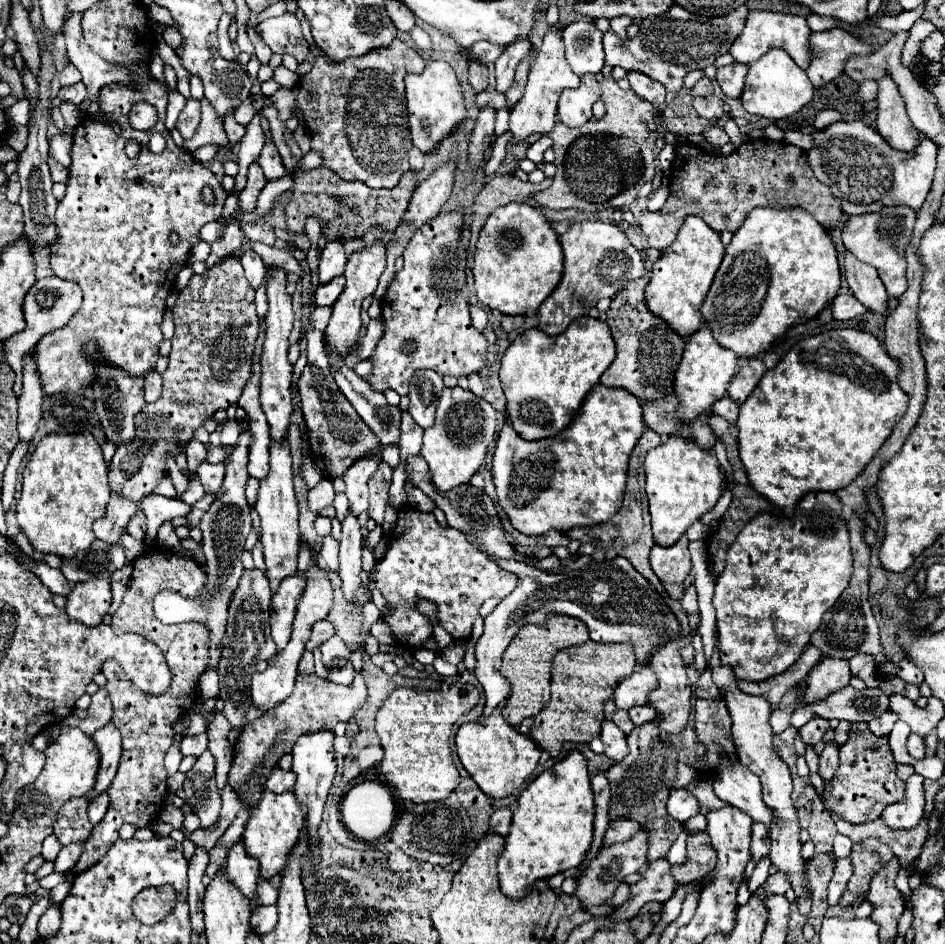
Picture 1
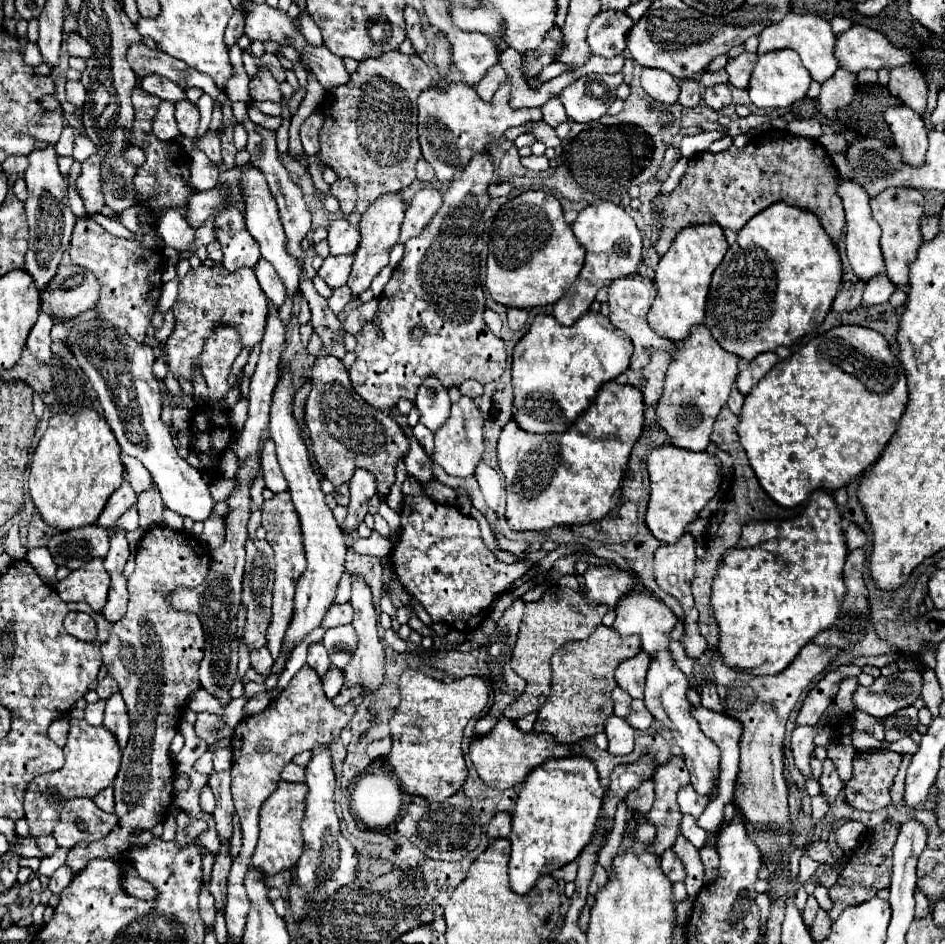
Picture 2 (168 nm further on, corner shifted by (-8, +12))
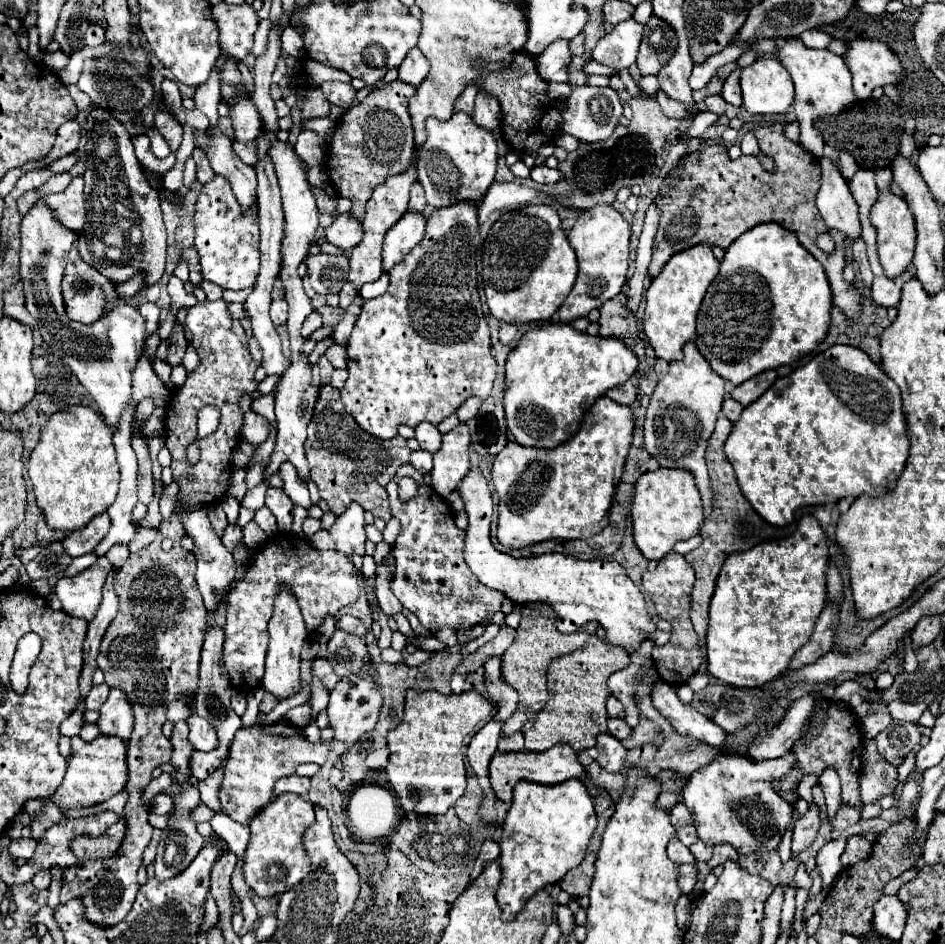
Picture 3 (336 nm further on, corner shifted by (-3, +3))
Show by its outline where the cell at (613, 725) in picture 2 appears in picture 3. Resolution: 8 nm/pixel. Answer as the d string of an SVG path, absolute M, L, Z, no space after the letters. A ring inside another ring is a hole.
M600 733L598 735L598 743L596 743L596 749L598 749L598 765L610 773L618 773L624 769L624 759L626 759L626 749L624 745L612 737L610 733Z

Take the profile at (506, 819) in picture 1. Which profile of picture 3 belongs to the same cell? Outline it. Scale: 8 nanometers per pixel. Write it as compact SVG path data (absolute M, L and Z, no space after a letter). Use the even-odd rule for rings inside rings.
M492 839L484 841L484 843L482 843L482 849L480 849L480 853L478 853L478 863L480 863L480 865L474 865L472 879L476 879L476 877L482 873L482 869L484 869L490 861L494 861L494 859L498 859L498 857L500 857L500 845L498 845L498 841L492 841Z

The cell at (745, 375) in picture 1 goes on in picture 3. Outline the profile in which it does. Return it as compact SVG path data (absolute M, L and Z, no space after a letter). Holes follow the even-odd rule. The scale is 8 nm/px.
M774 369L764 371L764 373L756 375L756 377L748 379L748 381L744 381L744 383L740 383L738 387L734 387L734 391L732 391L730 395L732 395L732 399L736 399L738 403L742 403L742 405L746 407L746 405L750 405L752 401L756 401L756 399L774 383L776 377L778 377L778 375L776 375Z

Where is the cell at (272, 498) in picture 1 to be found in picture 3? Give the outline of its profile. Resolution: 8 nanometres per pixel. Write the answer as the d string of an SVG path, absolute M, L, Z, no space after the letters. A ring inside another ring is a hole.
M280 589L274 601L274 613L268 623L270 643L266 651L266 671L264 671L264 689L270 691L278 699L286 699L300 689L300 649L304 639L308 637L300 607L296 597L292 597L290 589Z

